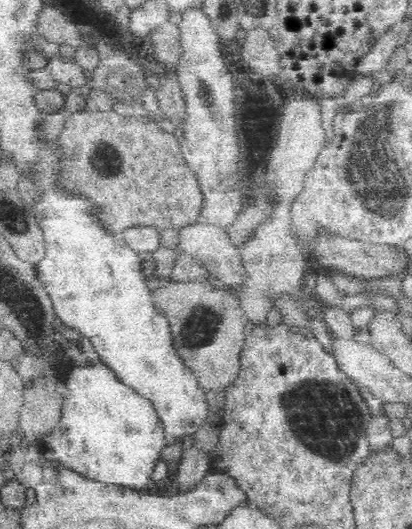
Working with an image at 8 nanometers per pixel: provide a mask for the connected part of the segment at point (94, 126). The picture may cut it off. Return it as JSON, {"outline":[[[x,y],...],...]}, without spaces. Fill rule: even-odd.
{"outline":[[[120,107],[109,111],[78,110],[64,118],[64,128],[55,140],[58,152],[58,172],[56,172],[56,188],[60,188],[66,196],[82,196],[92,204],[92,218],[100,224],[108,234],[118,236],[122,230],[137,226],[153,226],[164,229],[180,229],[197,220],[200,212],[200,190],[196,186],[196,178],[188,176],[188,186],[176,182],[174,178],[182,176],[188,168],[180,162],[180,150],[176,150],[176,140],[158,128],[158,146],[156,146],[156,130],[150,120],[144,116],[124,114]],[[110,132],[110,146],[100,142],[102,136]]]}

